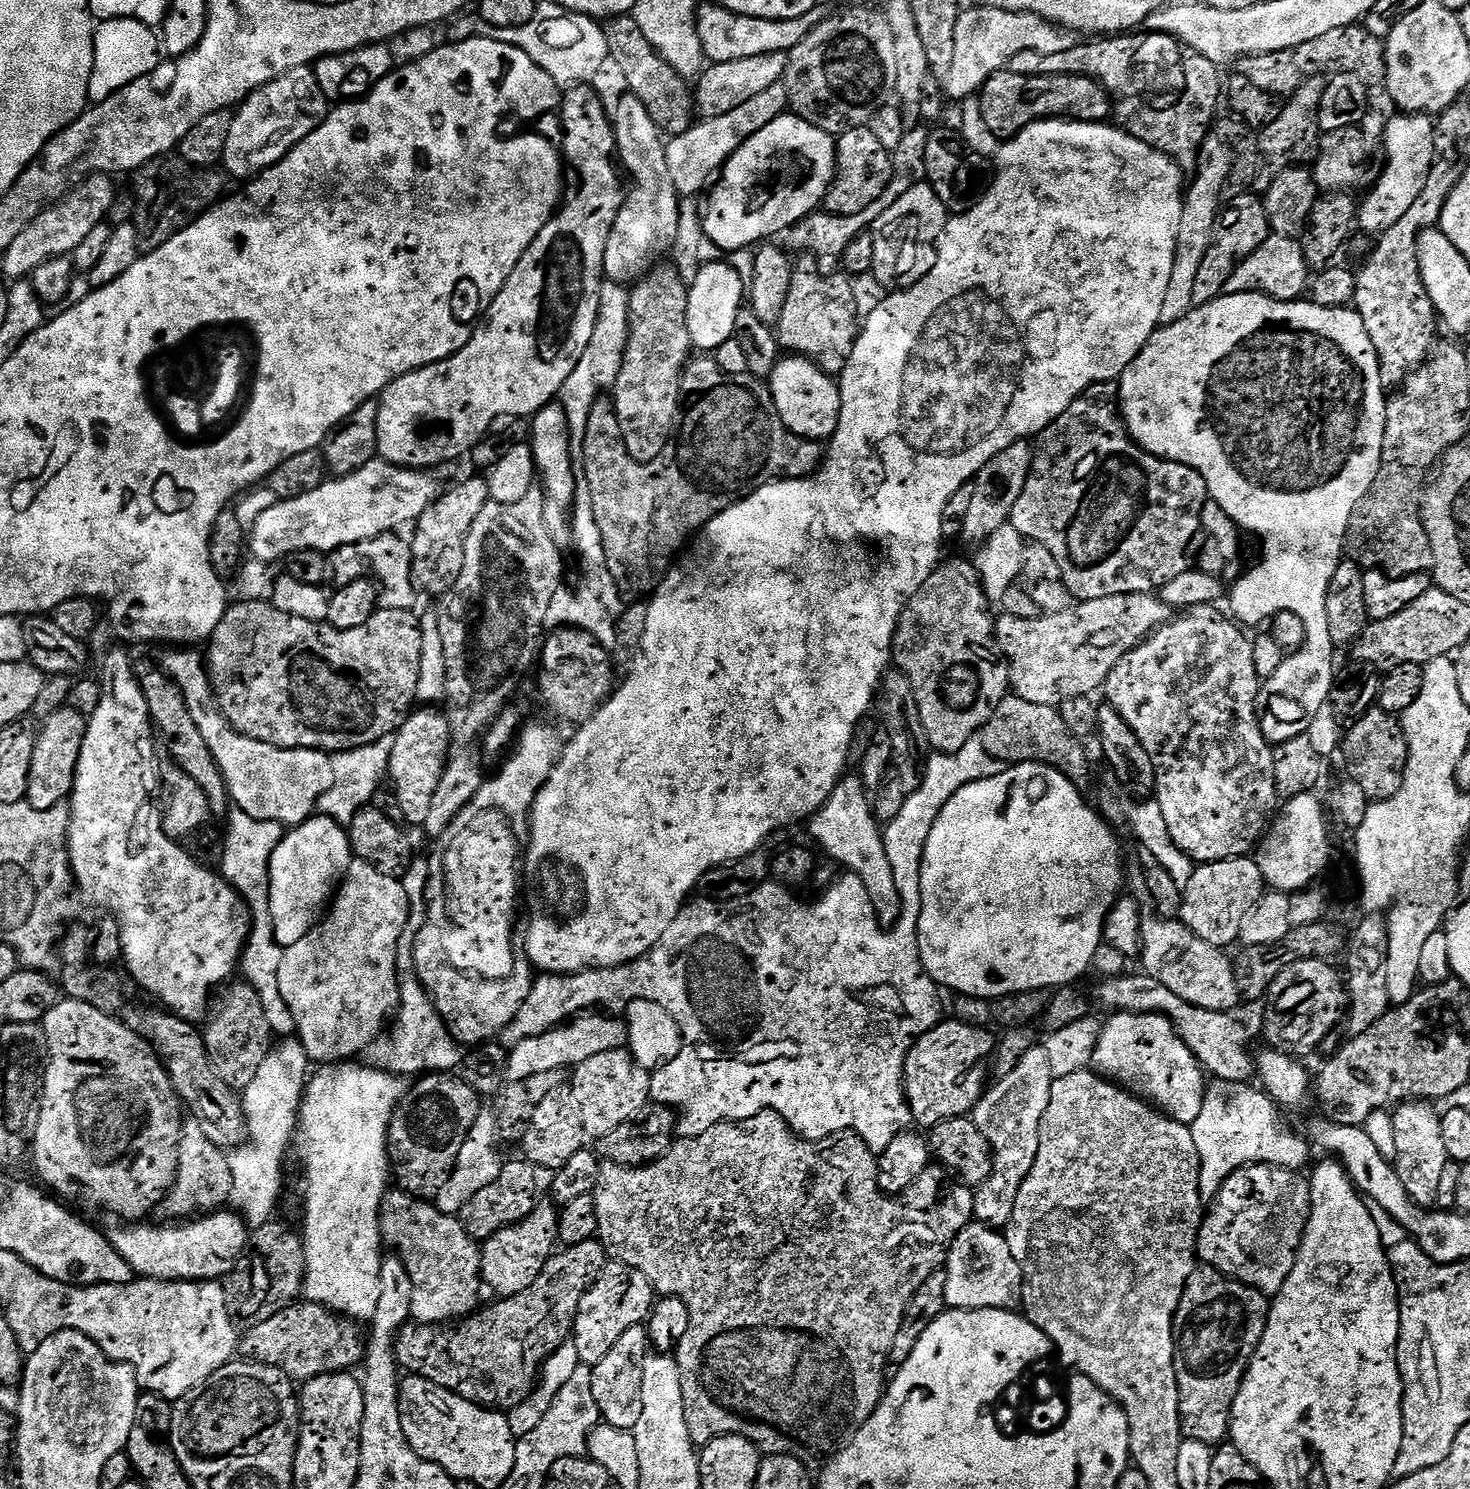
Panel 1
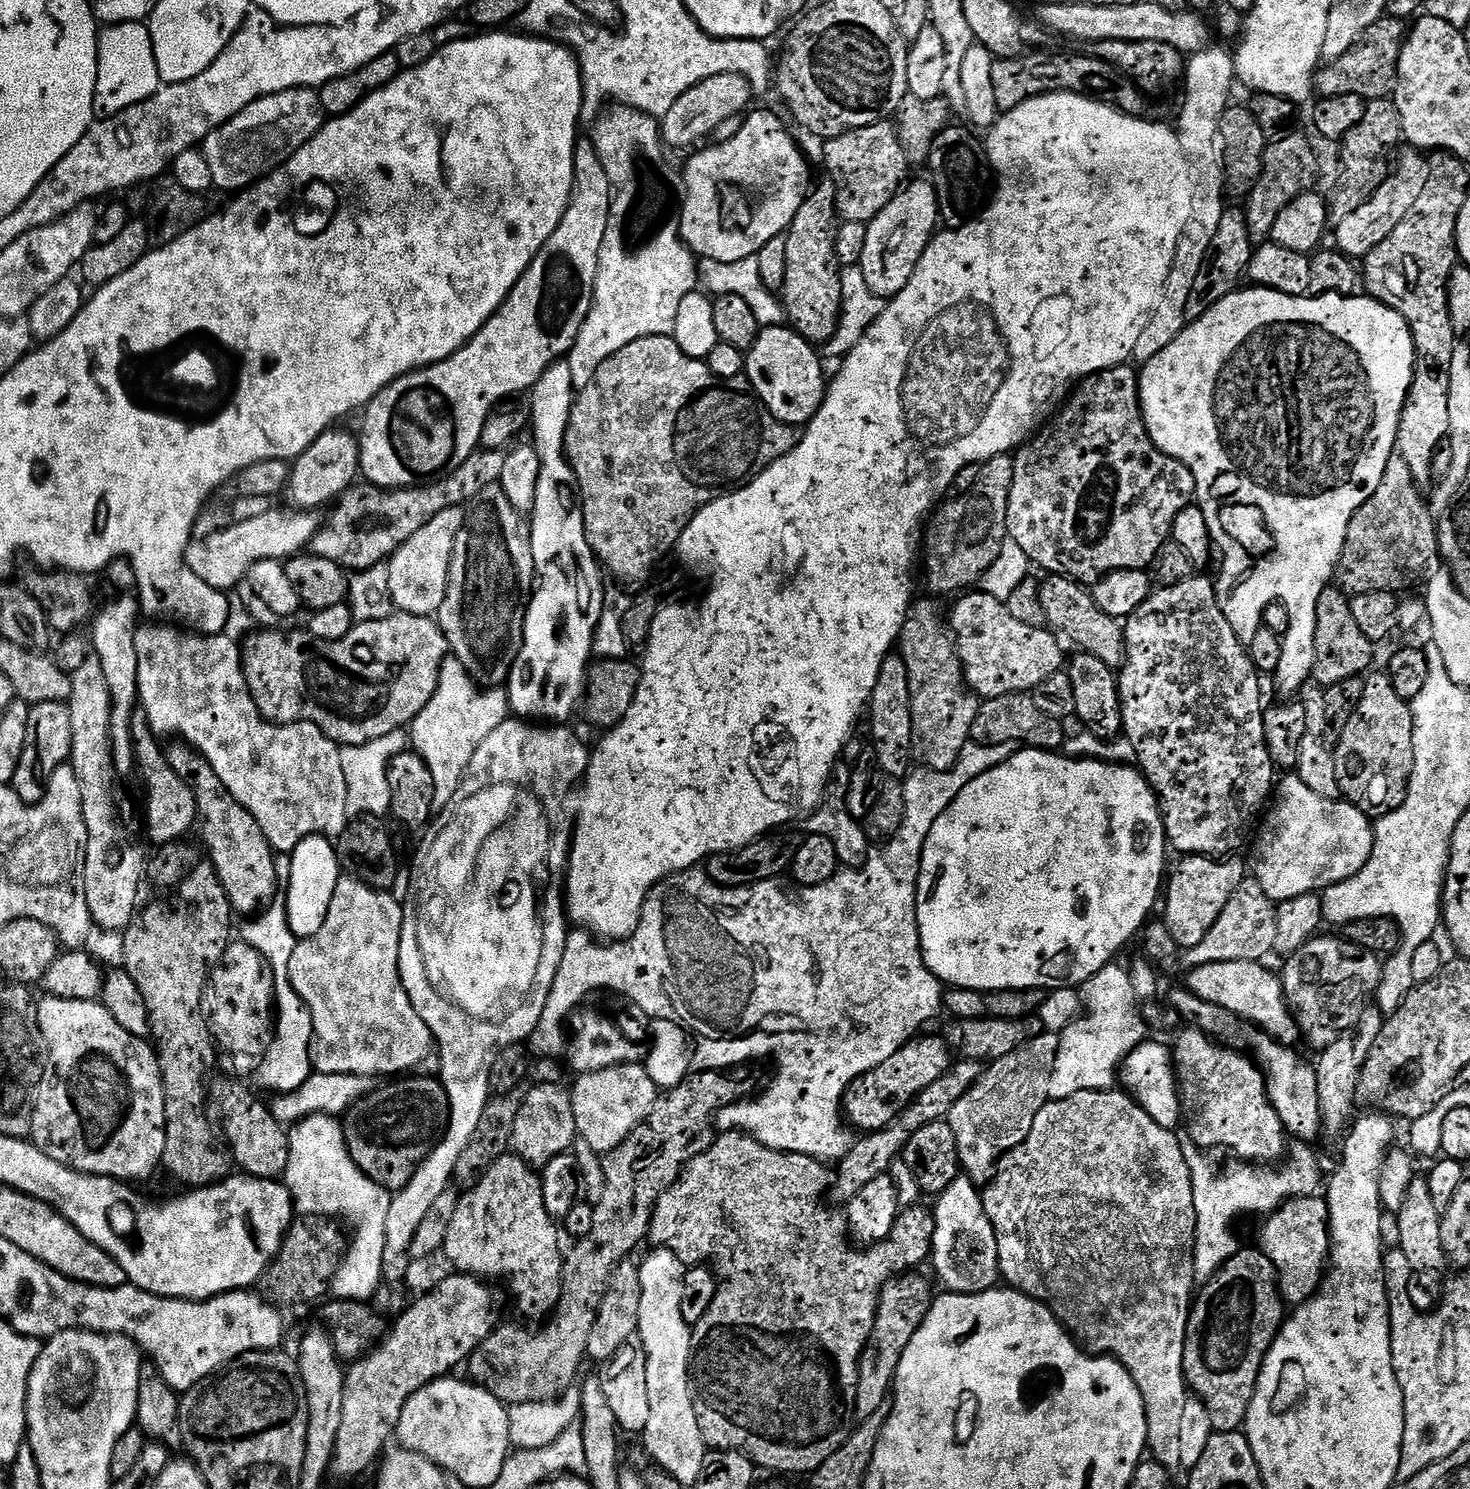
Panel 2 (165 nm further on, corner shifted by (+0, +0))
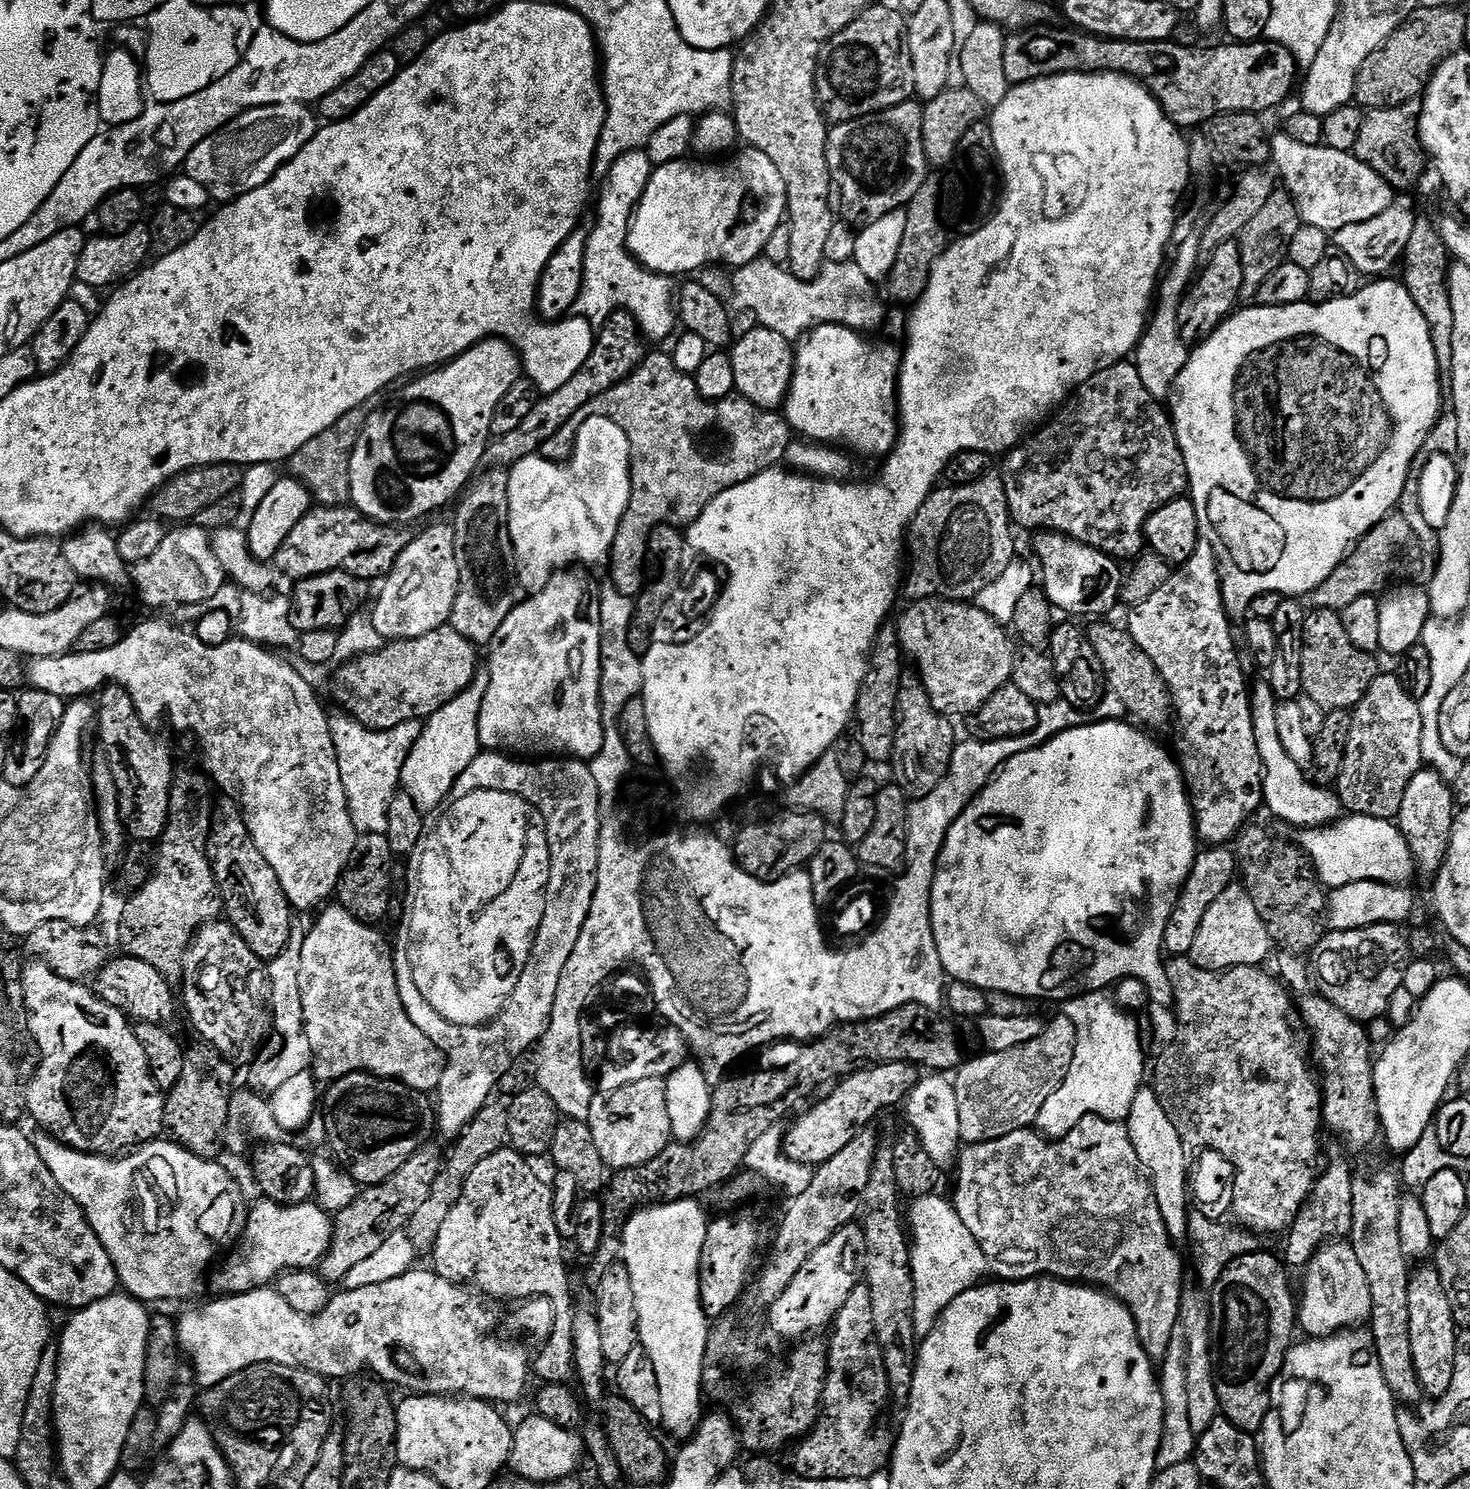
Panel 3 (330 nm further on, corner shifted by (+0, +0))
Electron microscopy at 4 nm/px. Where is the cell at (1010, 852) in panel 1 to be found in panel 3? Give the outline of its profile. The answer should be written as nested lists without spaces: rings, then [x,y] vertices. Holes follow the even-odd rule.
[[[1104,720],[1101,724],[1084,722],[1077,728],[1056,734],[1045,744],[1011,756],[994,779],[952,823],[940,851],[940,863],[936,866],[932,887],[934,942],[938,946],[938,958],[942,958],[945,973],[952,980],[970,982],[970,986],[978,986],[987,993],[1005,992],[1041,1002],[1067,1002],[1073,996],[1086,992],[1111,989],[1124,979],[1140,979],[1147,985],[1147,999],[1151,1003],[1166,1008],[1175,1005],[1174,986],[1170,986],[1168,969],[1165,961],[1160,961],[1160,956],[1164,952],[1164,931],[1168,919],[1196,861],[1196,818],[1192,815],[1192,801],[1188,785],[1184,783],[1181,765],[1177,761],[1175,764],[1171,754],[1162,745],[1155,744],[1147,731],[1128,724],[1120,720]]]

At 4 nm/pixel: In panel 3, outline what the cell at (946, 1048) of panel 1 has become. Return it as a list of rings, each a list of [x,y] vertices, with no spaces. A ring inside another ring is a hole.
[[[906,1062],[874,1064],[861,1068],[851,1076],[843,1077],[825,1100],[817,1099],[817,1104],[809,1112],[799,1113],[801,1116],[793,1122],[792,1129],[784,1136],[784,1153],[789,1160],[799,1164],[825,1164],[830,1158],[834,1158],[834,1154],[838,1154],[838,1150],[844,1149],[862,1129],[869,1127],[879,1112],[884,1112],[895,1104],[903,1105],[921,1077],[916,1065]]]

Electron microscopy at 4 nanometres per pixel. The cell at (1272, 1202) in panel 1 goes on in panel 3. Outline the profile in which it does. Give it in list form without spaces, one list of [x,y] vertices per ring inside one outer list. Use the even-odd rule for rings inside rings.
[[[1328,1242],[1317,1249],[1313,1258],[1303,1269],[1304,1289],[1298,1292],[1298,1328],[1308,1338],[1333,1336],[1336,1332],[1351,1330],[1363,1325],[1371,1317],[1370,1281],[1362,1271],[1362,1262],[1358,1262],[1358,1254],[1354,1254],[1351,1243]]]

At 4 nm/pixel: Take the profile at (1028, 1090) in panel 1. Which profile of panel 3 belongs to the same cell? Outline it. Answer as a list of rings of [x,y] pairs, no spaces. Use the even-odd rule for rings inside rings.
[[[1057,1014],[1045,1023],[1044,1032],[1038,1034],[1022,1046],[1014,1046],[1001,1052],[984,1052],[973,1058],[965,1059],[954,1076],[958,1098],[959,1125],[961,1141],[965,1145],[981,1144],[1002,1138],[1006,1134],[1014,1134],[1014,1130],[1032,1128],[1036,1123],[1042,1106],[1046,1106],[1046,1098],[1062,1086],[1066,1074],[1070,1070],[1070,1062],[1074,1059],[1076,1049],[1076,1027],[1070,1017]]]

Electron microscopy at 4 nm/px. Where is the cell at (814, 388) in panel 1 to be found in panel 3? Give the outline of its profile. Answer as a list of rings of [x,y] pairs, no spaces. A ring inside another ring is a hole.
[[[752,326],[752,329],[739,340],[740,337],[730,348],[736,392],[760,408],[779,409],[788,396],[788,387],[792,384],[793,341],[787,340],[774,330],[759,326]]]

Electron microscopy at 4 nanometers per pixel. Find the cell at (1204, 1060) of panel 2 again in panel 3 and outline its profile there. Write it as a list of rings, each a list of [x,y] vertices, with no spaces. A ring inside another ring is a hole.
[[[1178,956],[1167,961],[1170,986],[1174,986],[1174,1013],[1177,1022],[1177,1038],[1168,1049],[1161,1053],[1156,1064],[1156,1084],[1154,1091],[1156,1097],[1162,1102],[1170,1122],[1174,1122],[1174,1130],[1184,1139],[1189,1149],[1212,1149],[1220,1152],[1236,1168],[1235,1180],[1230,1189],[1230,1202],[1236,1211],[1241,1225],[1249,1232],[1263,1234],[1262,1232],[1287,1233],[1296,1220],[1296,1214],[1308,1201],[1308,1196],[1316,1184],[1318,1169],[1322,1164],[1322,1144],[1320,1148],[1320,1128],[1322,1129],[1322,1088],[1310,1067],[1306,1048],[1300,1045],[1296,1037],[1296,1028],[1292,1025],[1294,1020],[1294,1000],[1287,987],[1273,973],[1272,976],[1260,966],[1242,966],[1230,968],[1227,972],[1211,972],[1200,968],[1188,956]]]

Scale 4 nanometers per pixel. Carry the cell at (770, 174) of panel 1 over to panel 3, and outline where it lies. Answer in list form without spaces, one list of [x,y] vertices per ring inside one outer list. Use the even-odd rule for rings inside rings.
[[[750,147],[743,151],[719,162],[681,158],[651,169],[648,185],[628,221],[628,251],[645,268],[676,278],[679,272],[696,274],[709,266],[739,266],[762,256],[766,242],[770,242],[770,234],[786,216],[786,182],[782,182],[778,166],[774,166],[764,152]]]

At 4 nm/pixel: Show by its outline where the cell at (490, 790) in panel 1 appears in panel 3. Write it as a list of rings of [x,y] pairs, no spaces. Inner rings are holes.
[[[503,751],[491,753],[489,756],[484,754],[476,756],[474,762],[470,762],[470,766],[462,770],[458,782],[454,782],[451,799],[466,798],[466,794],[487,788],[502,790],[510,794],[518,794],[523,800],[533,804],[546,822],[547,845],[550,846],[550,879],[546,888],[546,906],[540,928],[536,931],[535,942],[532,943],[532,950],[528,954],[528,961],[522,970],[522,978],[518,978],[518,986],[514,986],[514,994],[510,994],[506,1006],[489,1024],[478,1026],[451,1024],[434,1010],[434,1006],[423,997],[418,986],[414,986],[414,974],[410,970],[407,947],[400,946],[400,949],[397,947],[392,953],[392,965],[396,971],[402,1006],[414,1026],[430,1038],[430,1042],[434,1042],[434,1046],[444,1058],[444,1073],[438,1089],[438,1132],[439,1135],[449,1138],[455,1138],[463,1132],[465,1126],[474,1118],[474,1114],[478,1114],[478,1110],[482,1110],[482,1106],[493,1099],[492,1094],[497,1091],[499,1077],[505,1074],[506,1070],[510,1070],[511,1064],[519,1056],[527,1053],[543,1038],[557,997],[558,978],[562,978],[562,970],[566,970],[566,961],[569,960],[570,954],[574,954],[578,934],[582,934],[582,926],[586,926],[586,914],[590,914],[590,906],[598,882],[598,850],[603,811],[600,806],[598,782],[594,782],[591,767],[585,761],[575,758],[540,758],[533,762],[528,758],[515,760],[512,756],[515,755],[505,754]]]

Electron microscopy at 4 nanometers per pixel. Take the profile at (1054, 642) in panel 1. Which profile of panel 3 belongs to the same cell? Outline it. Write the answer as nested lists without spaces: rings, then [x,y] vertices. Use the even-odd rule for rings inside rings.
[[[917,600],[907,605],[909,608],[895,621],[900,635],[900,647],[907,659],[916,663],[915,671],[924,683],[926,694],[934,710],[943,712],[949,718],[967,718],[977,712],[1003,684],[1013,679],[1013,668],[1018,659],[1018,649],[1012,645],[1009,629],[1000,624],[990,614],[977,608],[975,603],[959,600]]]

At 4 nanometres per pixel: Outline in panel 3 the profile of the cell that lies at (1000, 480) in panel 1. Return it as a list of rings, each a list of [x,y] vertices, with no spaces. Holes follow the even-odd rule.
[[[999,471],[980,476],[969,484],[960,484],[957,488],[937,487],[926,498],[926,502],[922,502],[906,533],[906,552],[910,560],[912,556],[912,565],[906,568],[903,595],[908,595],[907,599],[912,602],[933,598],[971,601],[988,583],[994,582],[1017,555],[1016,544],[1012,541],[1012,528],[1014,524],[1008,514],[1004,477]]]

